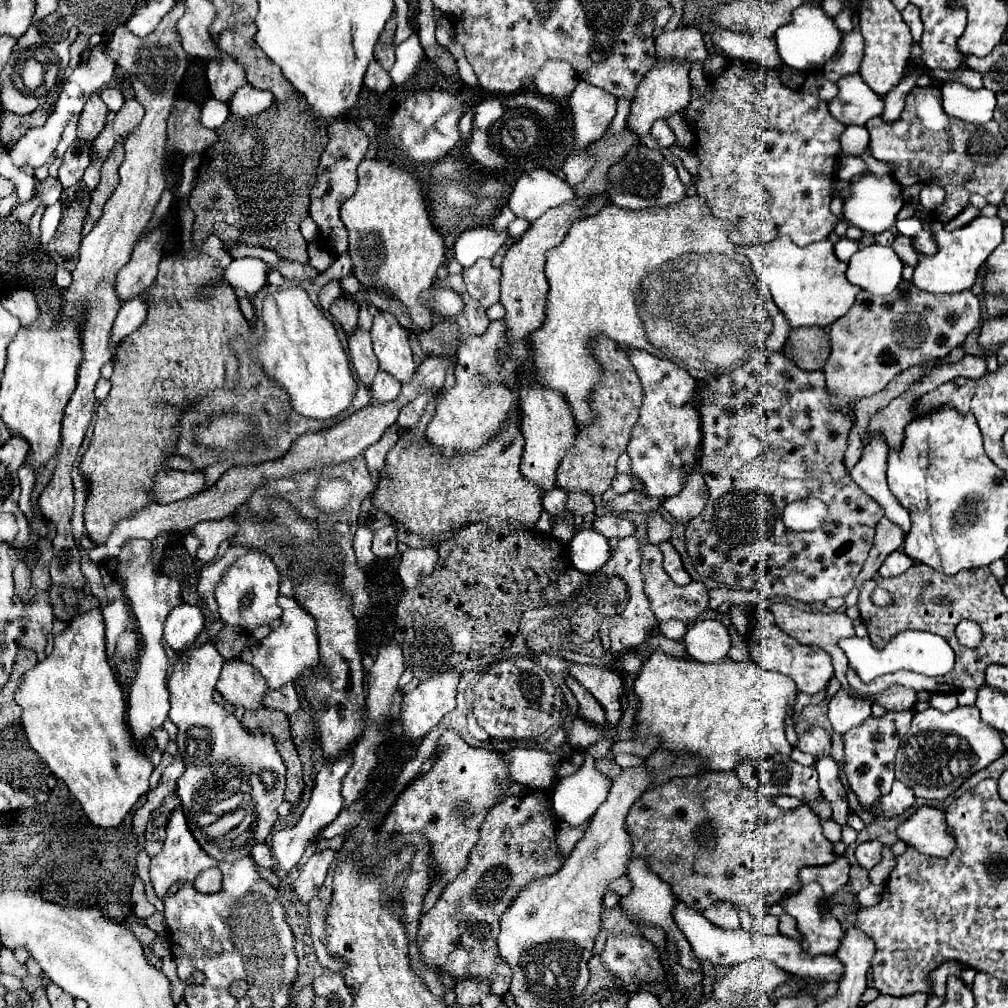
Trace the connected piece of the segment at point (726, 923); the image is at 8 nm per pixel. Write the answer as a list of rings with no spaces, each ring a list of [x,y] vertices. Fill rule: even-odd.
[[[711,904],[711,908],[703,910],[703,916],[721,928],[739,928],[737,908],[729,904]]]

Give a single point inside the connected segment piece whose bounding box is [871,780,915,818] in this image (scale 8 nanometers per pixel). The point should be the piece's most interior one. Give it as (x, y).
(900, 798)

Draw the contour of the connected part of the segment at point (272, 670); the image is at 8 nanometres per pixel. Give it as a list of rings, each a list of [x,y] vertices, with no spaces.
[[[279,596],[279,606],[283,608],[279,626],[275,630],[271,630],[269,636],[265,636],[255,646],[255,658],[251,660],[251,664],[267,680],[269,688],[279,688],[287,682],[295,682],[303,674],[303,670],[313,668],[319,662],[315,620],[303,608],[299,608],[299,604],[293,598]]]

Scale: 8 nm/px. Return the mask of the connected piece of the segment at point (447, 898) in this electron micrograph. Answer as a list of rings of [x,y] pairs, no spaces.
[[[535,790],[533,794],[527,794],[523,798],[509,796],[489,810],[489,814],[485,816],[479,828],[479,840],[473,846],[463,872],[459,872],[459,876],[447,884],[447,888],[441,892],[435,906],[421,918],[417,944],[421,948],[421,954],[427,966],[437,970],[447,970],[457,980],[467,976],[491,978],[491,992],[497,996],[503,996],[509,990],[511,970],[509,970],[509,964],[503,958],[499,958],[499,952],[497,952],[499,918],[505,912],[507,904],[513,902],[513,898],[525,884],[529,884],[531,880],[539,880],[543,876],[551,876],[561,868],[563,860],[557,854],[555,822],[557,818],[551,808],[551,792],[545,792],[545,790],[543,792]]]

